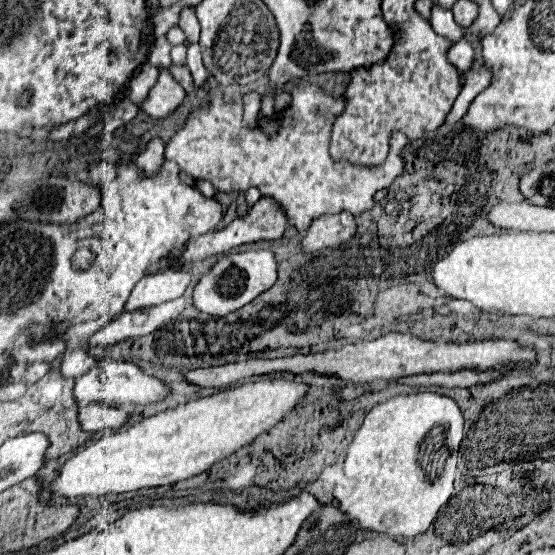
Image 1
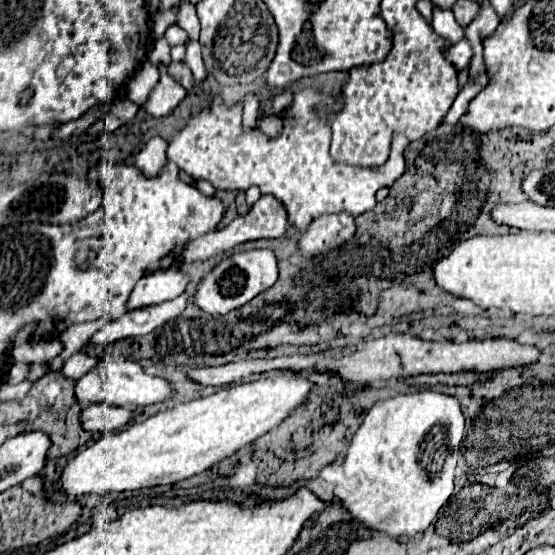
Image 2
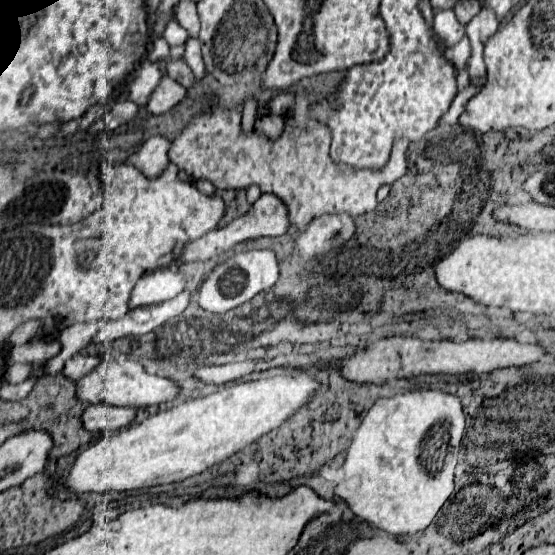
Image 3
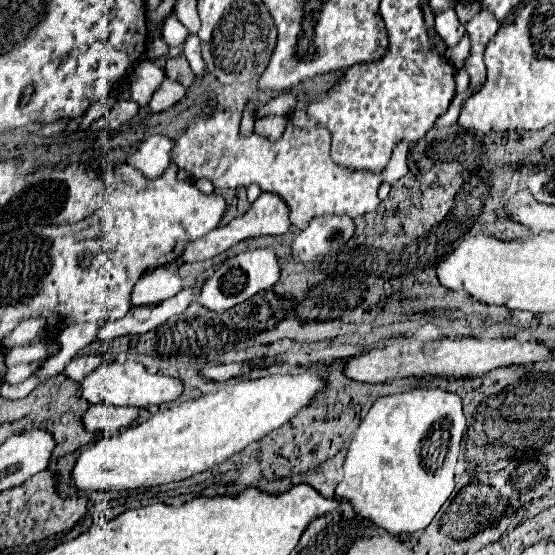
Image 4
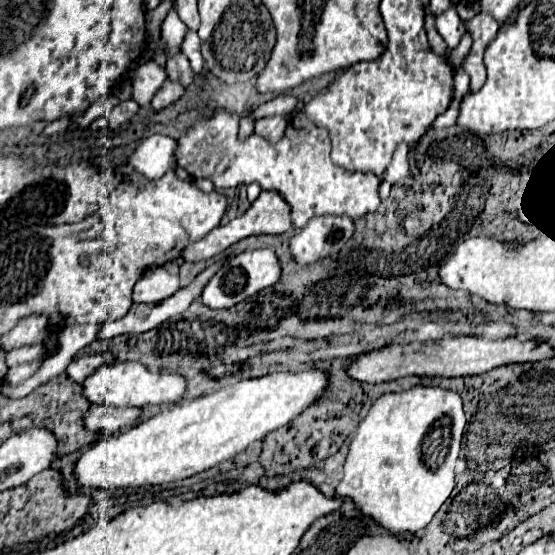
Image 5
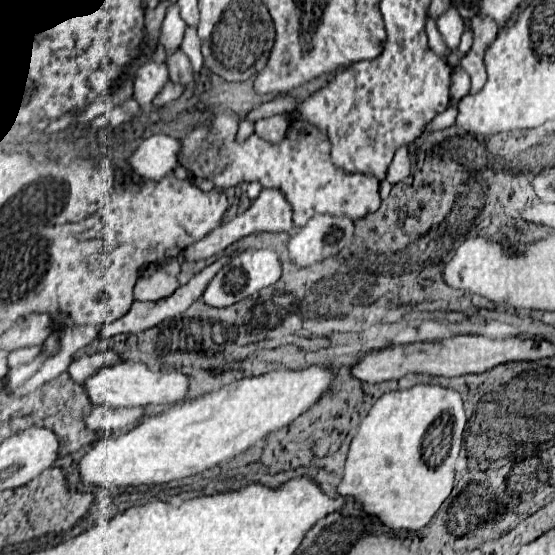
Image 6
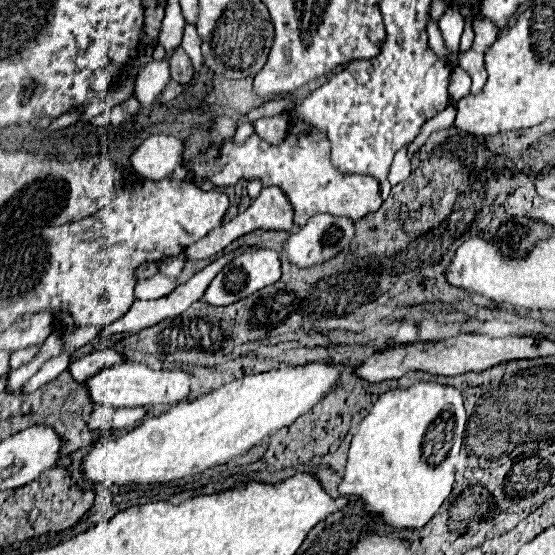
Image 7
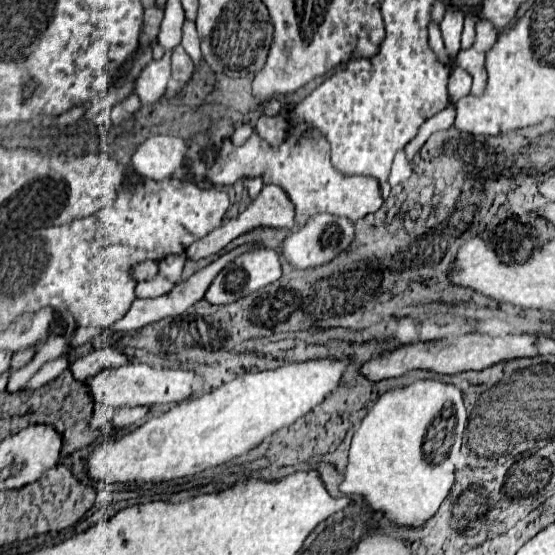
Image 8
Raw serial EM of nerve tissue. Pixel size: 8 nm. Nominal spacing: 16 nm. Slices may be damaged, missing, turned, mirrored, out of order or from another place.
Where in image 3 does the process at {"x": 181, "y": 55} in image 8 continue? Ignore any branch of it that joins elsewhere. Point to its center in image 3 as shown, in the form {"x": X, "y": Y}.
{"x": 178, "y": 70}

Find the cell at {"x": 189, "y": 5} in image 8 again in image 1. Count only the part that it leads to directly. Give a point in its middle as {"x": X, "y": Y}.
{"x": 188, "y": 23}

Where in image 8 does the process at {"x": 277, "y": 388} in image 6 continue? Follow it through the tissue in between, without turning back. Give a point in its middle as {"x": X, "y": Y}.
{"x": 203, "y": 433}

